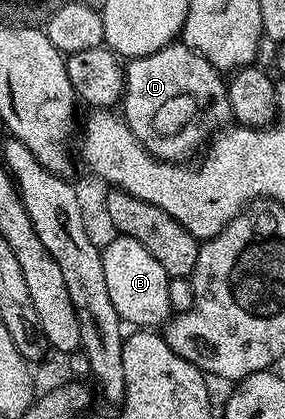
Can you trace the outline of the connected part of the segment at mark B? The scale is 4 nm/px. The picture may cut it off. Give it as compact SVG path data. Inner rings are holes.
M119 234L113 238L102 251L102 264L108 297L112 297L118 318L134 329L161 328L172 315L170 276L164 273L164 265L160 265L160 261L156 261L156 257L152 257L144 245L140 245L140 241Z

